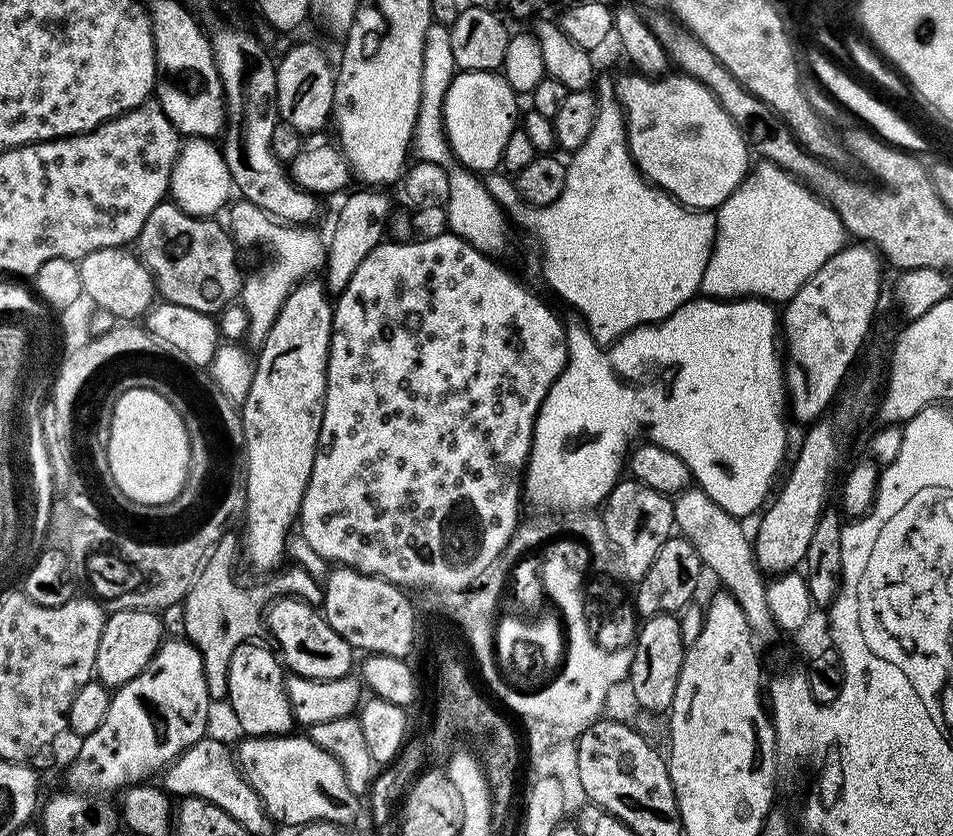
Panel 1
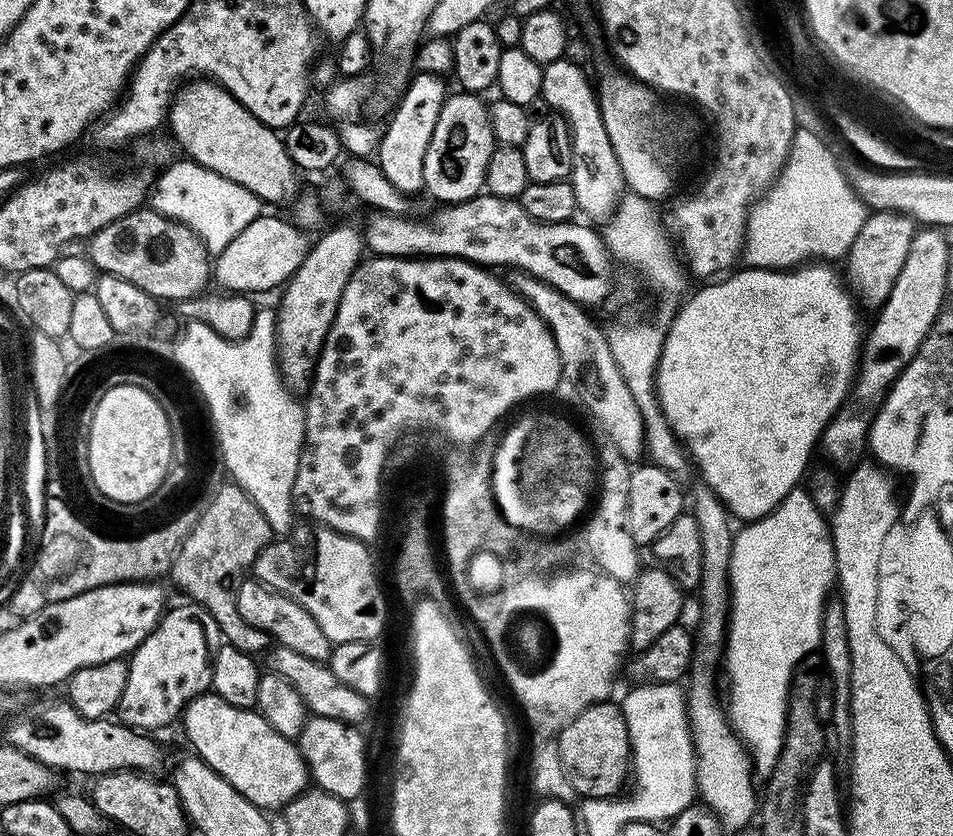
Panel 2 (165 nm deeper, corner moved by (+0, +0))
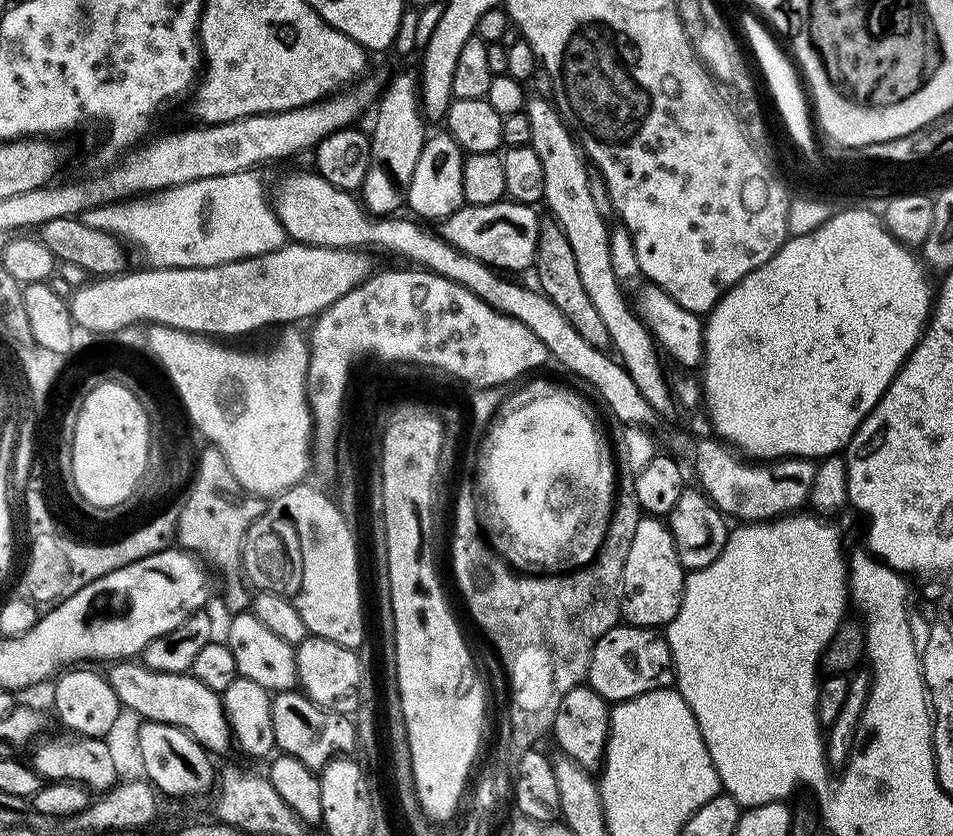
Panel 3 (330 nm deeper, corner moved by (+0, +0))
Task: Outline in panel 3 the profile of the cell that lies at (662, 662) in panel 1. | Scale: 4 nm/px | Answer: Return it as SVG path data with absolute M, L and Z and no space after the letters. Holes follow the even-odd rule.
M645 515L634 526L626 566L622 570L620 614L627 623L639 628L663 629L682 606L686 569L678 558L674 538L663 519Z

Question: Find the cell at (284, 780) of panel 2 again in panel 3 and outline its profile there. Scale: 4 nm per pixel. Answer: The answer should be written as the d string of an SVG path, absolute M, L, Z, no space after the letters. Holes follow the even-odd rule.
M135 659L117 660L107 669L106 675L114 694L118 694L121 709L133 712L144 722L162 722L178 726L186 731L209 753L228 752L234 748L232 728L224 715L221 693L202 686L198 678L188 672L158 672L150 670L143 662Z

